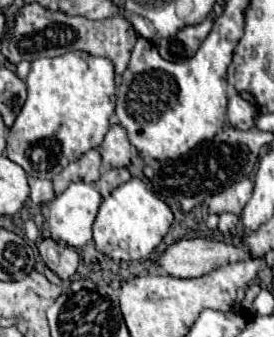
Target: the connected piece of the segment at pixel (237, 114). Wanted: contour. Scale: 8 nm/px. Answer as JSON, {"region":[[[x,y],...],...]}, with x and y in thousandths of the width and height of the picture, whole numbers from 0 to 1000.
{"region":[[[847,282],[832,300],[832,359],[847,377],[876,389],[905,389],[927,371],[927,329],[905,300],[891,300],[876,282]]]}

